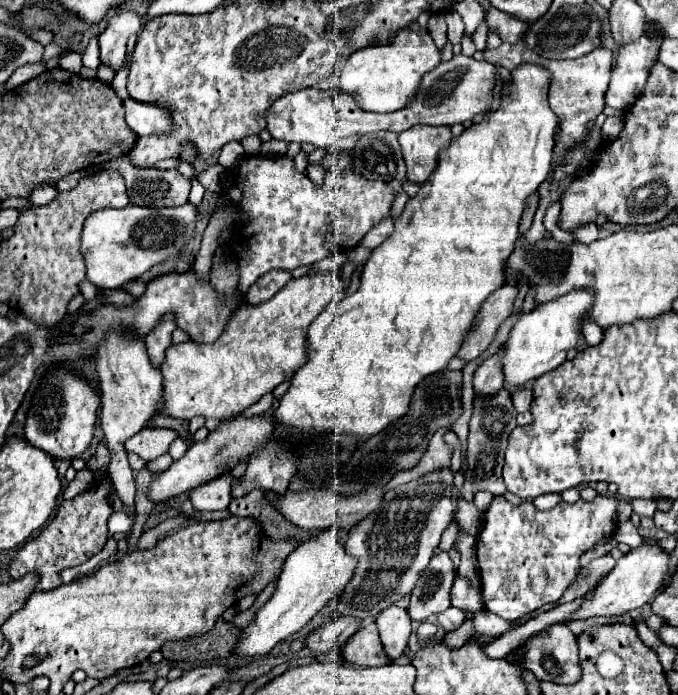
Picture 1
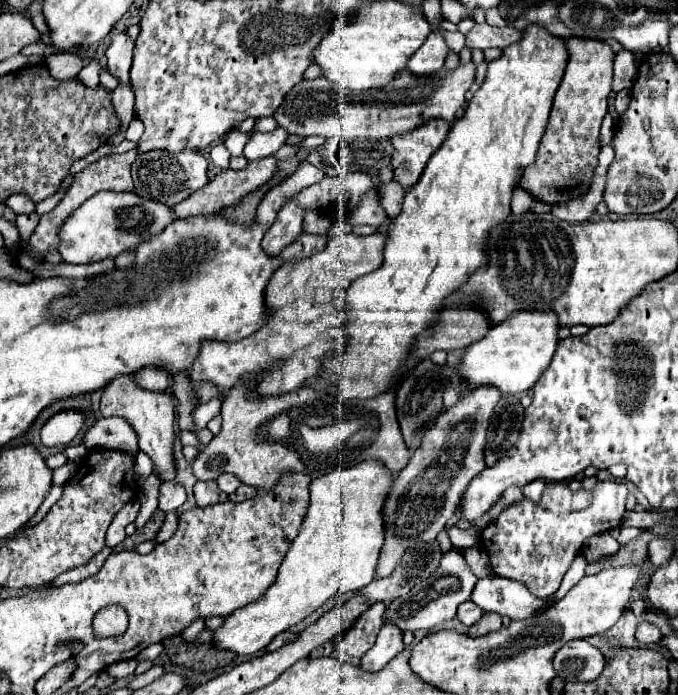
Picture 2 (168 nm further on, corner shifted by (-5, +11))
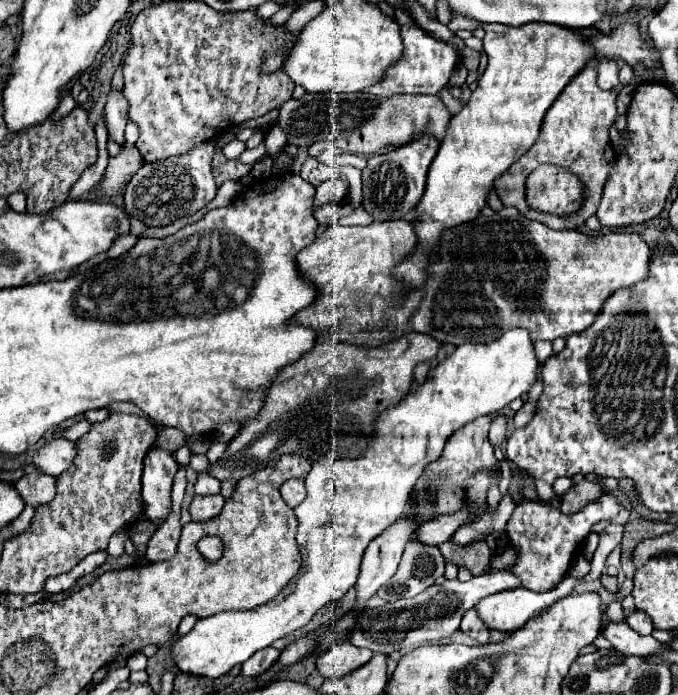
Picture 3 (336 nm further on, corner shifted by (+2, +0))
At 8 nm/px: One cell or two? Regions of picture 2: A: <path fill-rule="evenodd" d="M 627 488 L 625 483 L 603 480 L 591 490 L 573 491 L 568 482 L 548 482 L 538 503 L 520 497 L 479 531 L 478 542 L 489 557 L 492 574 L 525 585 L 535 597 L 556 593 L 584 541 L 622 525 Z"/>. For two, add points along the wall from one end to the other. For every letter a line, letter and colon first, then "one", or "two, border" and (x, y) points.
A: one

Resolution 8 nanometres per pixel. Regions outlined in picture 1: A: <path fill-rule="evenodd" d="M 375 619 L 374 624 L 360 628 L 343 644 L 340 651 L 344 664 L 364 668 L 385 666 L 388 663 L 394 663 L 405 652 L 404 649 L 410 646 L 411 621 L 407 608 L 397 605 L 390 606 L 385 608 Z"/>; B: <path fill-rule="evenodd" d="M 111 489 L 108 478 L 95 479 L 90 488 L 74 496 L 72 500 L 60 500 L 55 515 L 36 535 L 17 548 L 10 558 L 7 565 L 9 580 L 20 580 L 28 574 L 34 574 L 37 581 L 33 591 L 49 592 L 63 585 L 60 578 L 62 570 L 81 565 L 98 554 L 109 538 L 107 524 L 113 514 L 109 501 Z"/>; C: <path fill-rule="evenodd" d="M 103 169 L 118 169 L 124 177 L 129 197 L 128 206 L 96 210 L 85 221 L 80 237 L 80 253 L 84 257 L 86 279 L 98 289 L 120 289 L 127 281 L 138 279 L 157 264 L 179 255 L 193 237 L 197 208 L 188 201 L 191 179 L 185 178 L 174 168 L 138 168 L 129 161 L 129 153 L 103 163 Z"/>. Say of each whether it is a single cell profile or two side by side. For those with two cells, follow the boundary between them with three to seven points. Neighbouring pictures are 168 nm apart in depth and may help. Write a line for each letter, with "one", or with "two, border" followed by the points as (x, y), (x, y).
A: two, border (375, 623), (379, 642), (389, 662)
B: one
C: two, border (188, 201), (177, 206), (164, 207), (147, 207), (129, 203)

